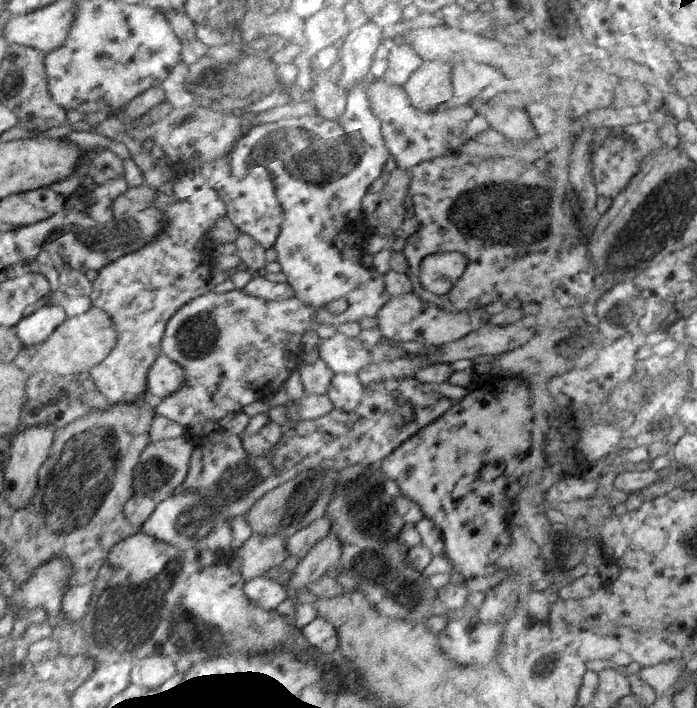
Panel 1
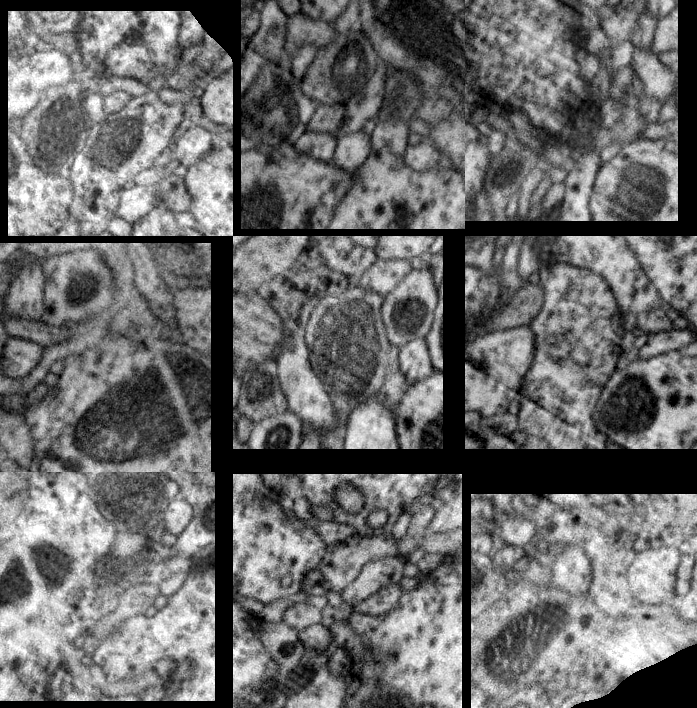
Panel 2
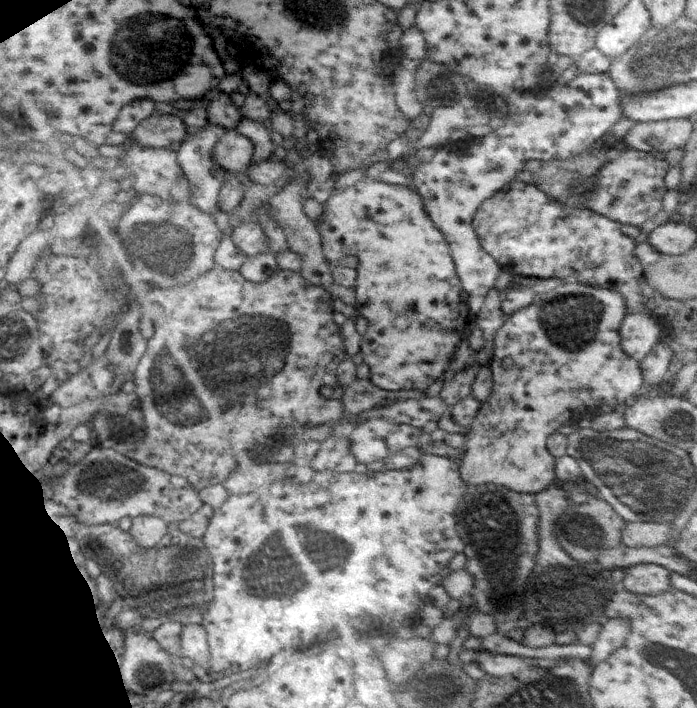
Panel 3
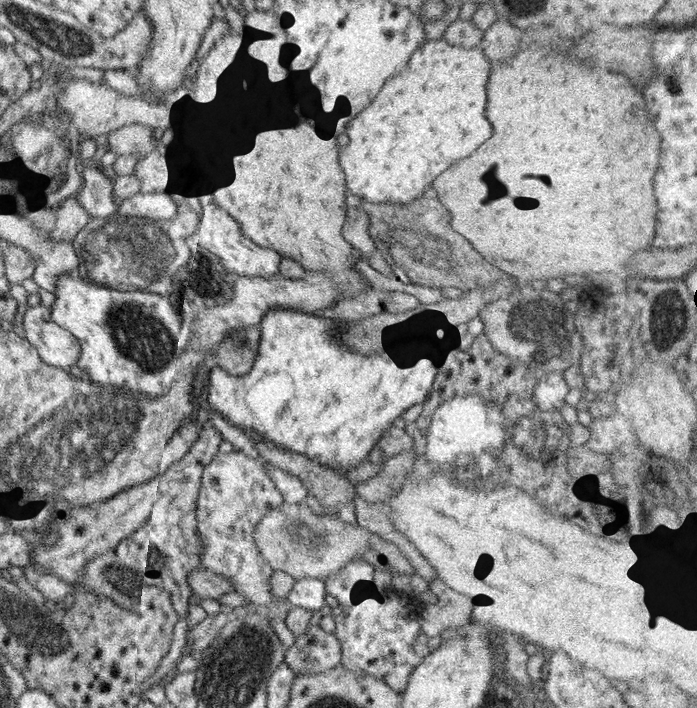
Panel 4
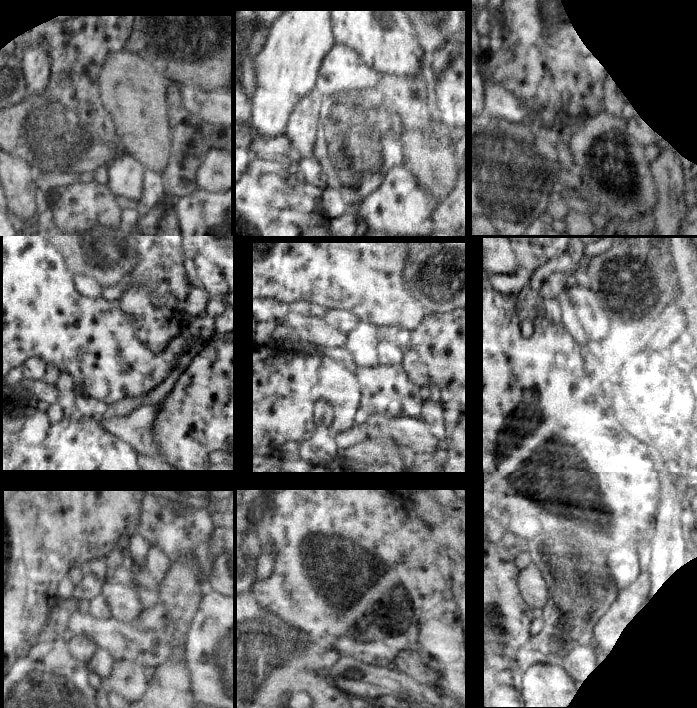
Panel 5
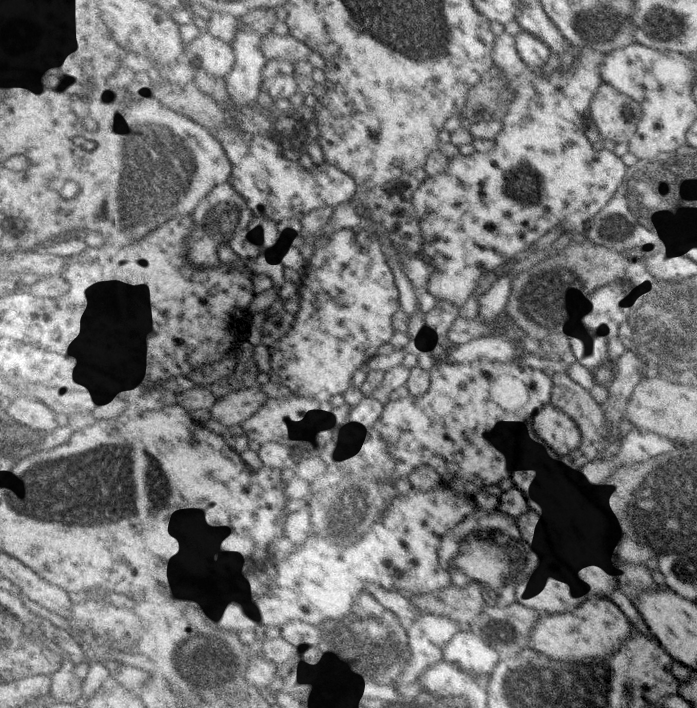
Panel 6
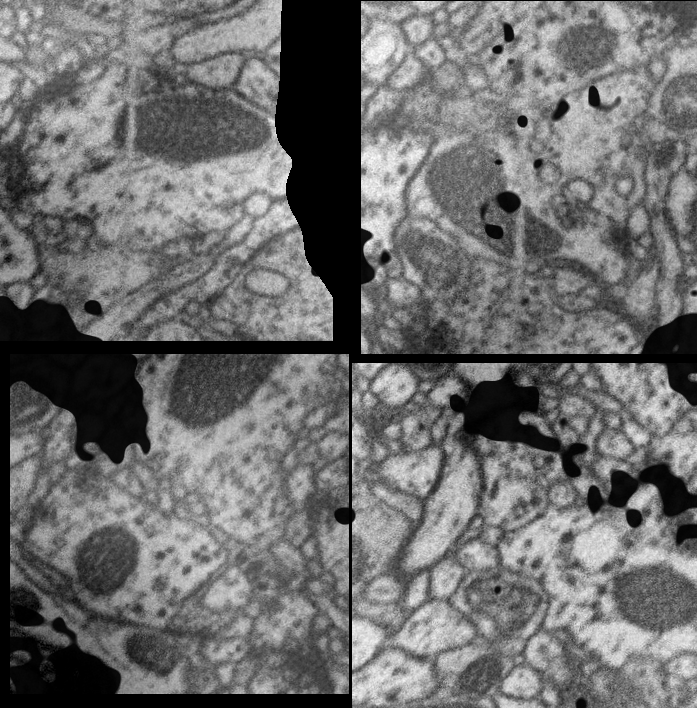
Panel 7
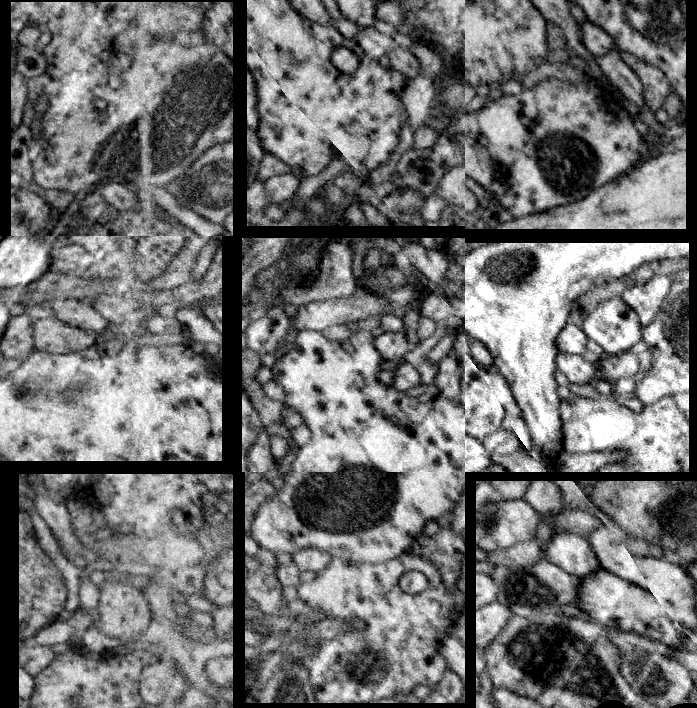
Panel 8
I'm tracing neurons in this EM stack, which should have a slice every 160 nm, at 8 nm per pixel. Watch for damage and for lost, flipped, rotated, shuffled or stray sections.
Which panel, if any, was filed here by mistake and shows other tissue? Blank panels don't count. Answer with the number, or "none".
4

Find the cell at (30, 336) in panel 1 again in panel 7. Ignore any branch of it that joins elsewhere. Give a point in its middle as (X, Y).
(393, 385)

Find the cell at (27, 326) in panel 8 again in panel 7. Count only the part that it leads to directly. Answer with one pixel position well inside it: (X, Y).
(258, 84)

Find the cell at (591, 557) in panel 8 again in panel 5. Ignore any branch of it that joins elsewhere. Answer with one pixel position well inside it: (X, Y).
(341, 69)

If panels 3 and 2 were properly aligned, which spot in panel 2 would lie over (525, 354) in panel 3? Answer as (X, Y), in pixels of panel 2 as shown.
(685, 389)

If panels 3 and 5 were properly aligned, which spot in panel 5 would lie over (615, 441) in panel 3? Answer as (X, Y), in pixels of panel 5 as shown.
(335, 172)

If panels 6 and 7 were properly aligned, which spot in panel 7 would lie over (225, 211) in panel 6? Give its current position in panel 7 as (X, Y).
(408, 230)

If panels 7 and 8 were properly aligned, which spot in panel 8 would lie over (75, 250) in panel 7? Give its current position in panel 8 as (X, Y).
(213, 527)

